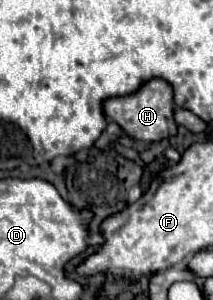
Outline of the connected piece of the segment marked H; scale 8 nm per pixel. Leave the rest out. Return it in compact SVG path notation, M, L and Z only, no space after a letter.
M150 80L134 94L108 98L104 102L104 112L128 136L142 140L142 142L158 142L162 138L176 136L176 132L178 132L178 124L174 120L174 90L164 80Z

